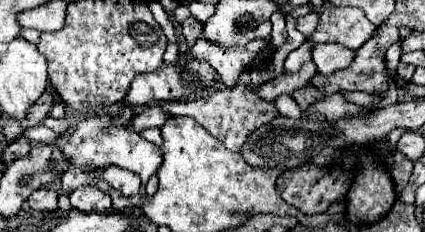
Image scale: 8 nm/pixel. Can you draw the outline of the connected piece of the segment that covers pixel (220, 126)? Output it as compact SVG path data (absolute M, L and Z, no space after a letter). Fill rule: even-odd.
M271 64L261 66L261 68L251 68L245 70L241 74L241 80L237 82L235 88L221 88L215 94L207 96L207 98L195 98L195 100L179 100L179 102L161 102L161 106L171 112L171 114L179 114L179 116L191 116L195 118L209 134L213 134L227 150L239 152L239 146L243 146L243 142L247 140L247 134L251 134L251 130L259 128L261 124L267 124L271 116L277 116L279 112L273 108L273 102L263 102L257 92L247 90L245 86L253 84L255 90L261 82L273 80L271 74Z

